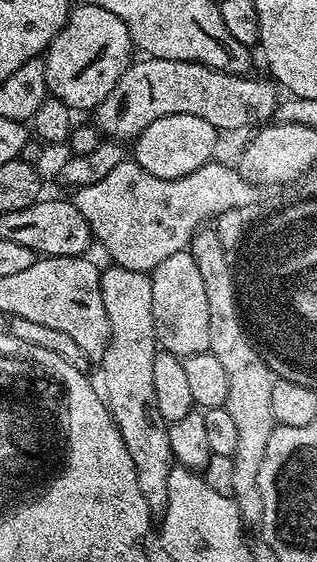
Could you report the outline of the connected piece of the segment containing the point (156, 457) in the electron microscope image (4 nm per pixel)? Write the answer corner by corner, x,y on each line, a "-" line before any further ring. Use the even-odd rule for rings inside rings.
116,265
107,267
101,274
101,301
105,301
105,313
109,313
111,326
111,340
101,360
101,391
107,410
129,449
129,457
133,457
133,469
137,473
141,497
145,497
145,505
149,505
152,516
159,517
166,509
169,475
175,455
171,452
167,427
157,409
157,397
153,397
153,361
157,354
157,340
153,325
153,285
150,274

